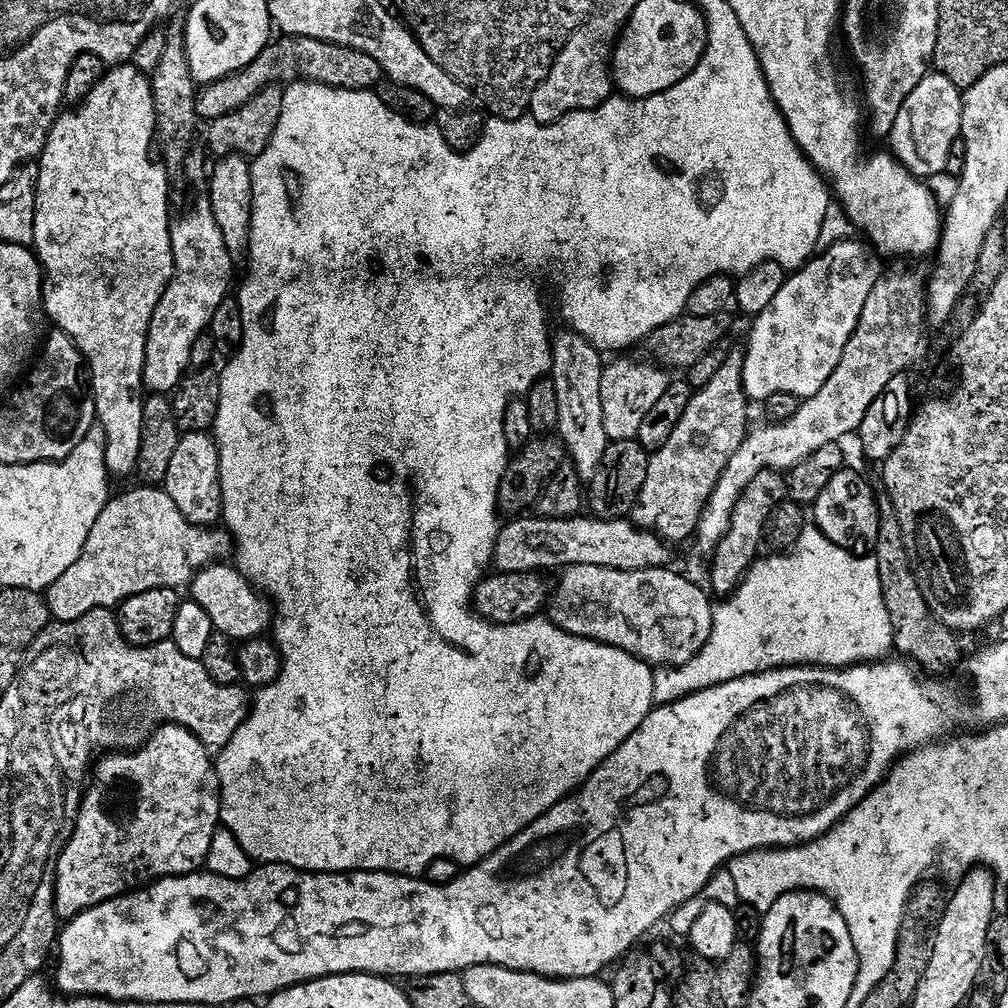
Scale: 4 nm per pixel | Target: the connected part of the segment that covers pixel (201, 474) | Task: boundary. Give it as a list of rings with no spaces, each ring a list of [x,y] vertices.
[[[186,432],[181,435],[162,487],[170,494],[174,506],[182,510],[182,518],[186,518],[188,523],[199,528],[210,528],[221,523],[224,503],[220,485],[220,447],[209,433]]]

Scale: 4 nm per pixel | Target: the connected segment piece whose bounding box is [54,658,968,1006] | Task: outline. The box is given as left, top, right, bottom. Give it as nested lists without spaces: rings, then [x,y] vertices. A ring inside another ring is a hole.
[[[892,659],[855,664],[853,668],[775,668],[695,692],[673,704],[653,707],[642,726],[638,726],[638,730],[634,730],[634,734],[630,734],[630,738],[626,738],[626,742],[622,742],[622,746],[618,746],[618,750],[614,750],[614,754],[610,754],[610,758],[606,758],[606,762],[602,762],[602,766],[598,766],[598,770],[594,770],[594,774],[573,795],[559,800],[546,815],[522,830],[522,834],[515,836],[506,846],[487,856],[481,864],[471,865],[452,878],[457,880],[433,882],[428,878],[399,876],[393,872],[302,872],[284,864],[265,863],[253,867],[252,872],[241,880],[201,870],[188,876],[167,876],[165,880],[129,890],[118,898],[78,914],[63,925],[58,936],[60,961],[56,964],[55,987],[69,998],[94,996],[117,1002],[125,1000],[128,1004],[231,1006],[236,1000],[259,1001],[260,996],[271,998],[295,984],[321,980],[324,976],[348,976],[351,972],[385,978],[419,978],[447,972],[462,974],[467,968],[497,964],[510,970],[548,976],[552,980],[599,977],[603,968],[611,969],[633,951],[639,945],[636,943],[655,924],[663,925],[676,908],[701,895],[712,876],[735,856],[757,852],[760,848],[790,848],[826,835],[884,781],[897,761],[926,744],[951,737],[959,724],[967,722],[964,700],[954,689],[940,688],[940,680],[936,678],[923,680],[907,659]]]

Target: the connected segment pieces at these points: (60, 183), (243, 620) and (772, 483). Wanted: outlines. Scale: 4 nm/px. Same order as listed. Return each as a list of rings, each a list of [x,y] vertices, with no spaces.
[[[125,62],[119,66],[112,66],[105,71],[104,76],[98,82],[98,86],[94,86],[90,90],[90,94],[84,99],[83,104],[79,105],[75,110],[61,111],[60,115],[56,117],[54,126],[48,135],[48,145],[44,147],[44,153],[40,155],[38,167],[40,170],[40,177],[36,180],[36,217],[34,218],[34,238],[36,239],[34,251],[38,259],[40,259],[40,267],[44,273],[44,311],[47,319],[52,320],[59,331],[67,334],[80,348],[81,354],[84,356],[85,365],[90,369],[90,379],[92,382],[92,394],[96,398],[96,419],[98,427],[106,434],[106,466],[109,473],[113,477],[116,476],[132,476],[136,470],[136,463],[138,462],[138,450],[142,446],[142,426],[144,425],[144,401],[146,399],[145,389],[142,387],[144,382],[144,363],[146,362],[146,338],[150,330],[150,322],[154,318],[154,310],[158,306],[158,302],[162,298],[162,294],[166,294],[166,286],[170,286],[172,275],[176,272],[176,255],[172,252],[172,225],[174,223],[173,217],[168,217],[168,175],[169,169],[163,163],[152,161],[152,152],[154,156],[154,145],[156,144],[156,111],[154,110],[154,94],[152,93],[151,79],[145,73],[138,71],[131,62]]]
[[[224,562],[209,564],[194,577],[190,585],[190,598],[206,614],[210,614],[213,629],[219,635],[228,637],[233,642],[252,640],[264,636],[273,627],[274,608],[261,593],[252,587],[250,581],[240,573],[239,568]]]
[[[764,468],[750,486],[744,488],[744,492],[738,498],[738,506],[734,506],[730,518],[730,530],[726,530],[726,538],[717,546],[712,560],[712,588],[711,591],[717,597],[727,598],[735,592],[737,586],[744,581],[752,565],[758,559],[756,551],[764,544],[764,527],[770,518],[770,514],[779,504],[786,500],[786,480],[779,472],[770,468]]]

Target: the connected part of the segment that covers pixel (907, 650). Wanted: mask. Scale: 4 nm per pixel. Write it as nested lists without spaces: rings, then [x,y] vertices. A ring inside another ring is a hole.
[[[882,492],[877,495],[877,504],[880,514],[879,532],[872,555],[878,562],[878,578],[882,585],[883,601],[886,602],[886,610],[890,614],[893,649],[899,655],[912,659],[919,667],[924,666],[930,671],[927,673],[940,676],[942,675],[940,673],[959,662],[960,646],[957,642],[959,639],[952,629],[937,619],[922,597],[892,499],[887,493]]]

